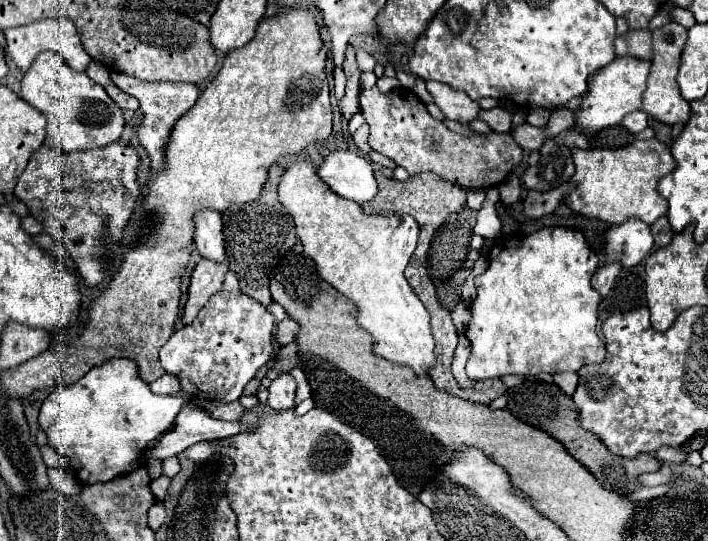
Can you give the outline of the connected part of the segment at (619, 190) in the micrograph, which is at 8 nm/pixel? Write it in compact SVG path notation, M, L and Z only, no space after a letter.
M658 139L634 141L620 149L574 149L572 159L576 173L572 181L576 189L564 197L564 203L586 217L594 217L606 223L624 223L626 219L642 219L652 225L658 217L668 213L666 199L656 191L660 177L676 167L670 147Z

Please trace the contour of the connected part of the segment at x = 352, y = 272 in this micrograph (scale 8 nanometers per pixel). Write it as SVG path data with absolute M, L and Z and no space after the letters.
M300 159L294 161L282 175L280 187L278 187L280 203L290 211L296 223L298 239L304 245L304 253L312 257L312 261L318 267L318 273L342 295L354 301L354 305L360 309L358 313L358 325L364 327L374 337L374 353L412 367L418 375L428 375L428 369L434 367L434 337L430 333L430 315L410 283L404 277L404 269L416 249L418 241L418 223L410 215L366 215L358 203L352 203L340 195L334 195L320 177L316 175L316 167L308 161Z

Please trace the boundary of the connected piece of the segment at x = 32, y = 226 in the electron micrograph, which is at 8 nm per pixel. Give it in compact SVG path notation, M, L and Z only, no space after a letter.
M30 215L21 219L21 226L29 235L38 235L44 232L42 224Z

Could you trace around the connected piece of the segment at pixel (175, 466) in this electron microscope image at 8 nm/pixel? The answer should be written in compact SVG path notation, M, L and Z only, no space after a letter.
M177 456L165 459L162 462L163 475L169 478L174 477L180 471L180 462Z

